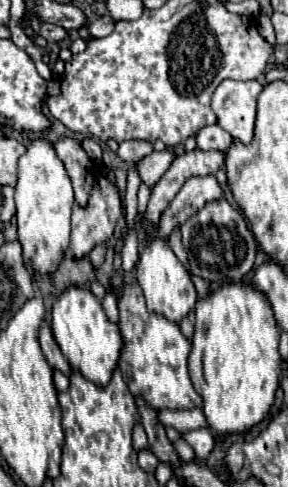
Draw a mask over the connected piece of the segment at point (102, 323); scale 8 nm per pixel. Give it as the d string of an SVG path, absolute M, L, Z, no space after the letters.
M72 286L60 294L52 308L52 332L62 354L68 358L74 370L78 370L88 380L94 380L94 384L110 382L124 348L124 340L120 328L108 320L102 302L88 288Z

